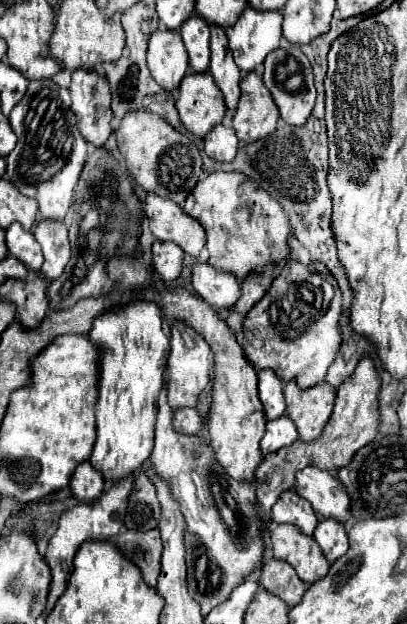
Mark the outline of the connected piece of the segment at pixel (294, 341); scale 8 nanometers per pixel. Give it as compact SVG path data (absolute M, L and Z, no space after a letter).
M287 259L287 263L289 267L281 265L281 273L275 277L269 291L247 313L243 321L243 335L239 339L245 359L257 371L273 369L277 375L257 373L259 399L267 421L281 417L285 411L283 381L297 381L299 389L321 383L341 345L341 291L339 285L335 285L335 277L331 277L323 265L305 267L293 259Z

